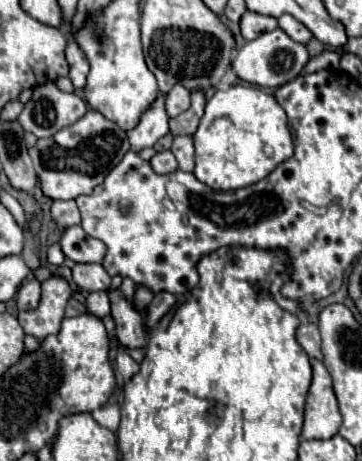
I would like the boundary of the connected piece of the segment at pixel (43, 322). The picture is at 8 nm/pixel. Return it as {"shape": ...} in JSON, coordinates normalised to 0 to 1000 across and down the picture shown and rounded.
{"shape":[[[146,597],[141,605],[119,610],[113,627],[119,627],[119,640],[113,640],[108,666],[97,675],[52,675],[47,683],[64,718],[75,727],[102,731],[108,740],[119,740],[130,727],[163,722],[174,675],[196,644],[191,614],[163,597]]]}

